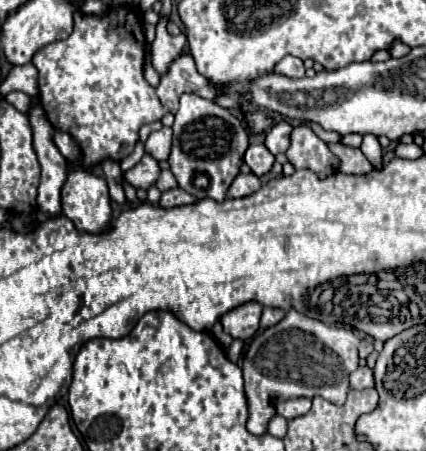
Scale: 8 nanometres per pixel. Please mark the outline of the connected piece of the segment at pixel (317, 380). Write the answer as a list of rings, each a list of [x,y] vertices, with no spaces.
[[[288,310],[286,318],[254,336],[244,354],[244,386],[250,406],[248,430],[252,434],[264,434],[268,420],[276,414],[270,400],[276,398],[314,398],[322,396],[328,402],[342,406],[350,390],[348,376],[358,368],[360,340],[352,330],[328,326],[320,320],[308,318],[296,310]]]

